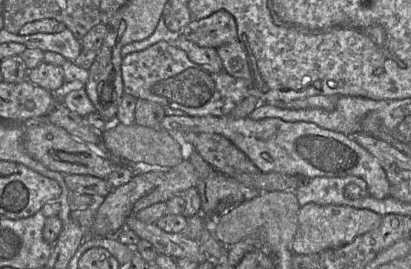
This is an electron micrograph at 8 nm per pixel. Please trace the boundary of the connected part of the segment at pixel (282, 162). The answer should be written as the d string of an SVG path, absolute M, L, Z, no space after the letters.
M229 115L221 117L165 116L160 122L160 128L179 138L183 133L214 133L222 135L241 150L262 173L278 172L287 175L299 175L307 179L354 175L366 182L371 197L384 199L390 196L390 185L386 173L374 156L356 143L352 137L323 129L314 123L303 121L287 122L279 118L252 120L249 117L245 117L236 119Z

